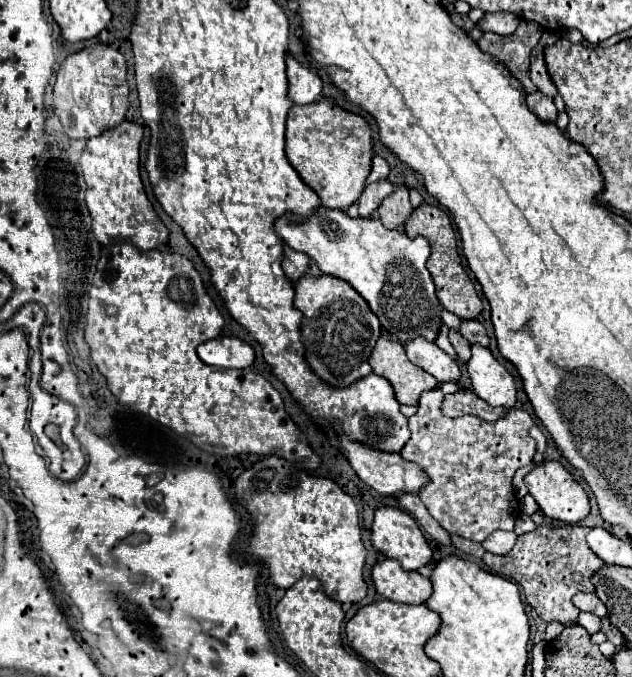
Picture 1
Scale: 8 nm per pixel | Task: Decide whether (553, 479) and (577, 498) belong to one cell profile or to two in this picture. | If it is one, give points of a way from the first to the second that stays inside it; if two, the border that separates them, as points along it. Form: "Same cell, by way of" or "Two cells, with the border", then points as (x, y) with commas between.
Same cell, by way of (558, 483)

